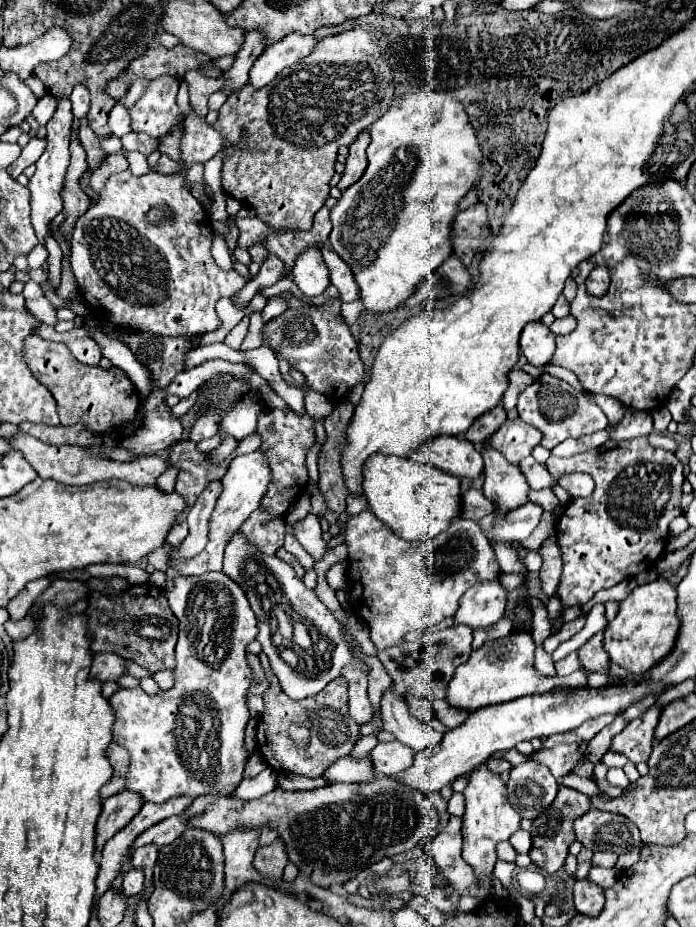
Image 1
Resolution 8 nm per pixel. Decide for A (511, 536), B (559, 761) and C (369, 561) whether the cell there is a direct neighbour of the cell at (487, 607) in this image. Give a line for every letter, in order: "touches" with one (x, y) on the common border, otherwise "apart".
A: apart
B: apart
C: touches (469, 588)

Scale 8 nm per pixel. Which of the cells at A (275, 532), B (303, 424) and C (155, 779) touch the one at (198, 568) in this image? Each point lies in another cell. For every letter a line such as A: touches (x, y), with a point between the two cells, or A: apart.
A: touches (247, 518)
B: touches (270, 475)
C: touches (199, 574)

